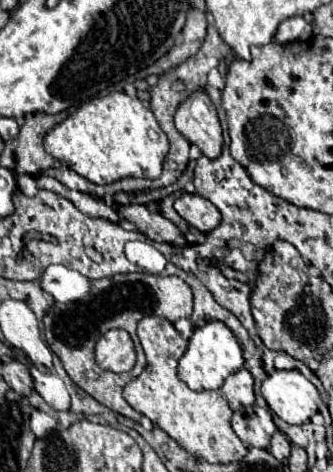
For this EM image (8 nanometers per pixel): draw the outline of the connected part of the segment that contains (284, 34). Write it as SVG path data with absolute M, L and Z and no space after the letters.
M290 17L282 21L276 29L278 43L292 43L292 41L308 41L312 37L312 25L304 17Z

